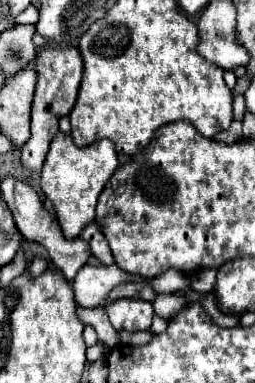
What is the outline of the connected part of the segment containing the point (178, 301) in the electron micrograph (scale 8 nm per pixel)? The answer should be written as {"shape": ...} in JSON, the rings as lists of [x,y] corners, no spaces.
{"shape":[[[159,294],[157,300],[153,302],[155,312],[159,316],[163,316],[165,320],[171,318],[171,314],[175,314],[177,310],[181,310],[185,304],[187,304],[185,298],[183,296],[175,296],[175,294]]]}

